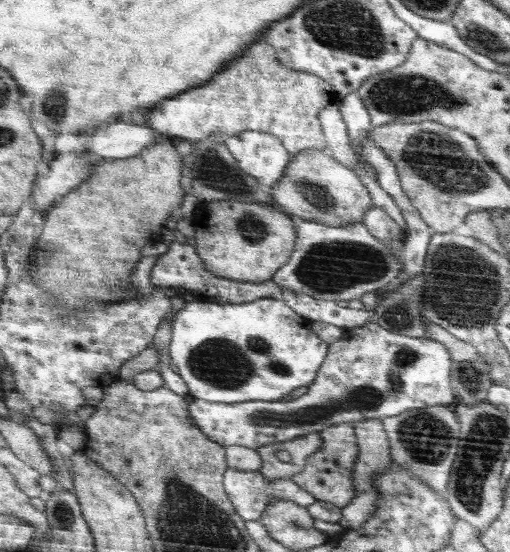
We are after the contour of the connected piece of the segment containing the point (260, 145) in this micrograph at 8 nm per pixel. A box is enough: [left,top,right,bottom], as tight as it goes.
[224,131,292,187]

